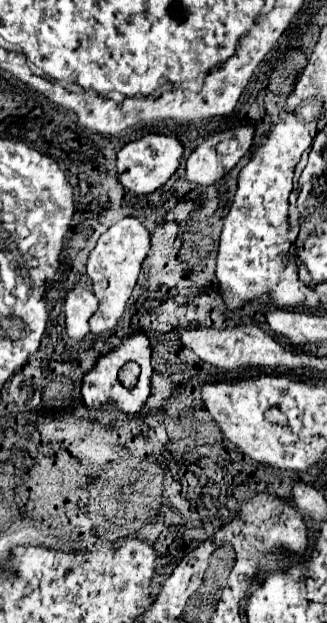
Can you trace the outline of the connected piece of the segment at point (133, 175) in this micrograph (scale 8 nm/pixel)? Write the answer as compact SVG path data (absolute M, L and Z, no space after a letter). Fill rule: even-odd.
M146 134L134 142L128 142L116 156L116 170L118 180L126 190L132 190L136 194L150 194L166 184L166 180L178 170L182 160L182 144L174 136L164 134Z

